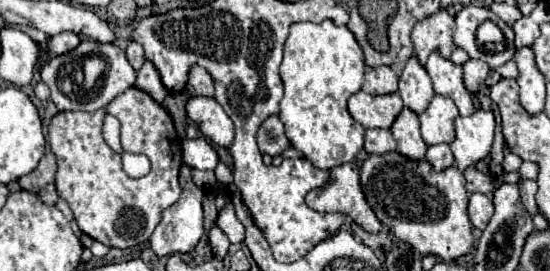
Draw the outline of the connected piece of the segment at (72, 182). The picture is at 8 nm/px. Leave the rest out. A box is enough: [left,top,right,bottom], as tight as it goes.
[48,88,182,250]

